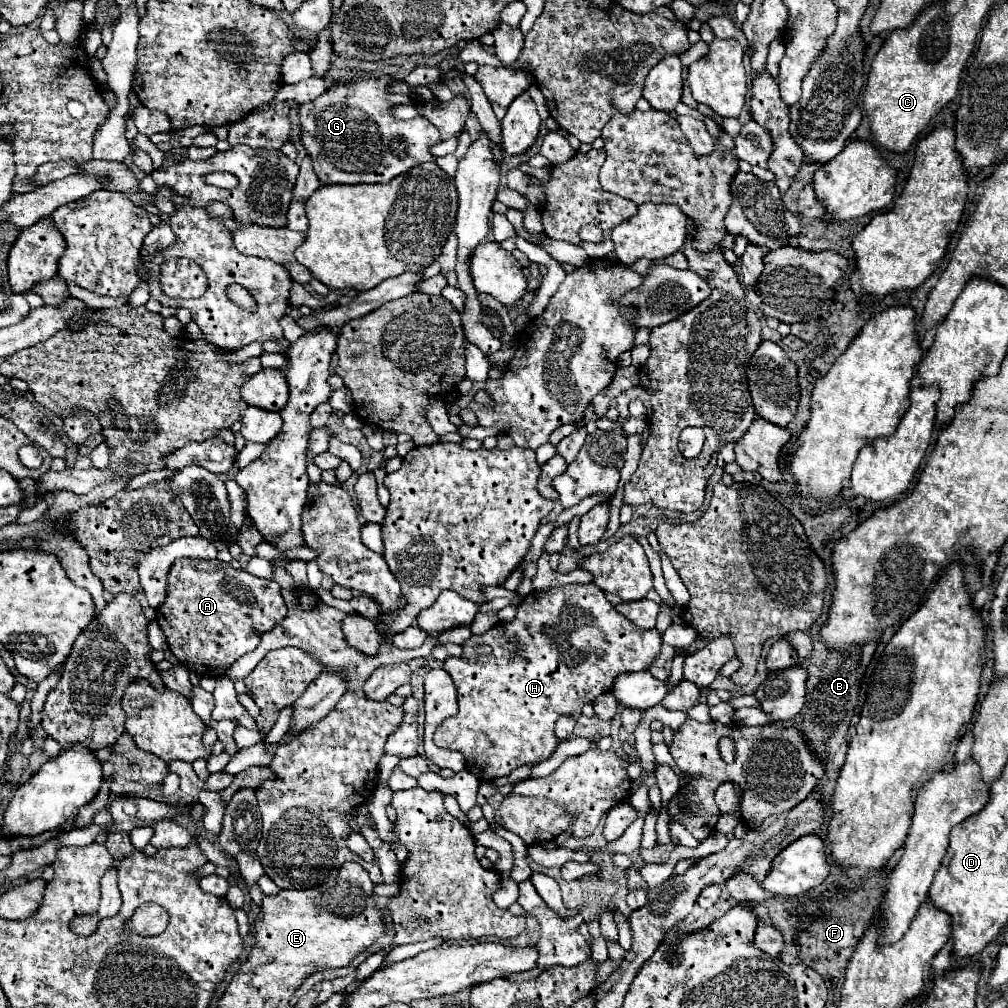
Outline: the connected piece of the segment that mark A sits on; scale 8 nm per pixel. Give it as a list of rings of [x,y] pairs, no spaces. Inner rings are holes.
[[[178,559],[168,573],[168,593],[156,609],[170,651],[180,663],[202,677],[222,677],[234,661],[258,647],[258,633],[270,631],[286,617],[280,585],[232,569],[218,559]]]

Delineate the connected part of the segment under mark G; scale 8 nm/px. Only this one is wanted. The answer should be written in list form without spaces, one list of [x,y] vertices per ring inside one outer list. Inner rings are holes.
[[[392,75],[382,77],[354,77],[350,81],[332,81],[330,89],[324,91],[310,103],[298,107],[300,121],[300,141],[306,153],[314,157],[314,171],[324,185],[330,183],[388,183],[390,179],[410,171],[412,167],[436,161],[430,153],[432,145],[440,143],[438,129],[426,121],[426,117],[414,117],[412,121],[396,121],[390,117],[390,103],[416,103],[410,95],[396,95],[390,91],[390,85],[398,79]]]

